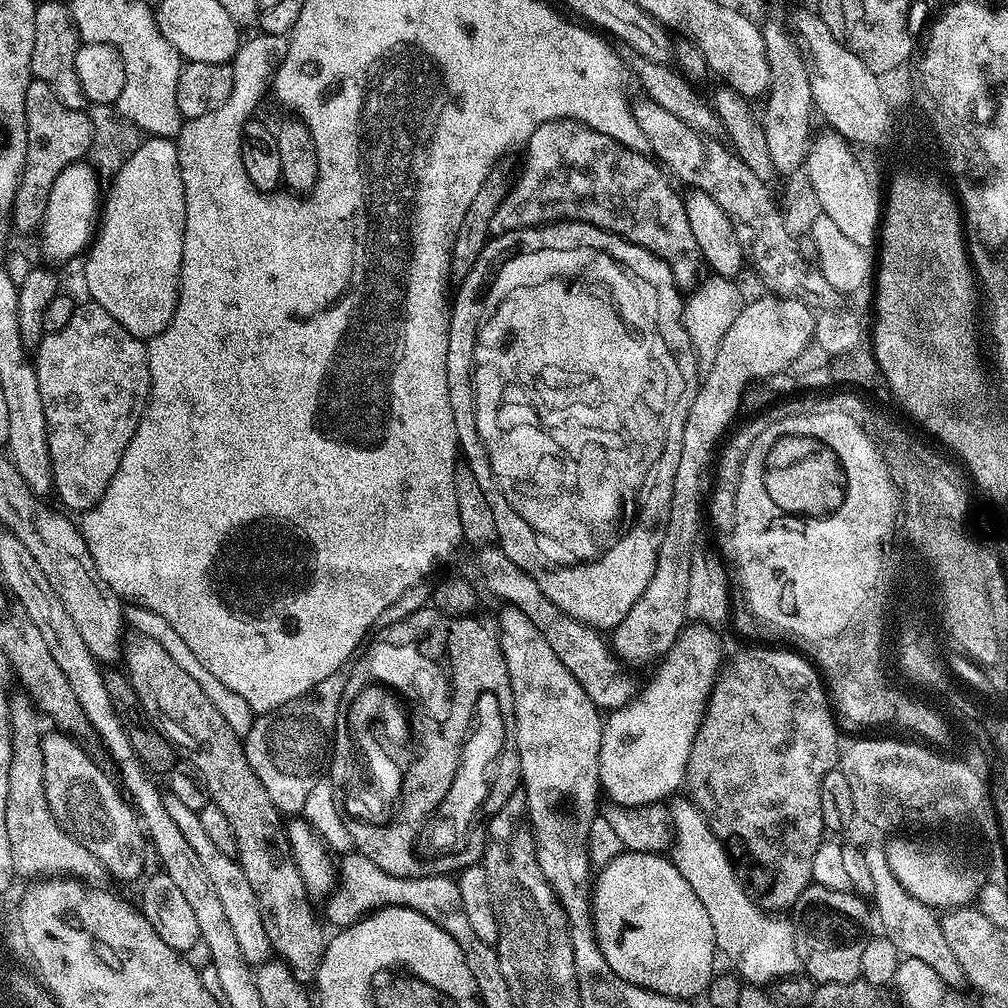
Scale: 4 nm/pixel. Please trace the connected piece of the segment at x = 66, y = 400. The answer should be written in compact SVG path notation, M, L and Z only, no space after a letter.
M80 302L62 330L49 332L41 338L34 352L34 365L38 394L42 394L42 410L46 414L52 487L69 513L89 512L102 494L106 494L106 486L110 486L122 462L122 454L126 454L126 446L130 446L130 438L134 438L144 416L148 395L152 393L148 349L145 341L131 336L113 316L102 310L102 306Z

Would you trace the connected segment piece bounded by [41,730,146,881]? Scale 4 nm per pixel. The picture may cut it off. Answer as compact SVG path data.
M52 730L49 736L47 733L41 744L46 802L56 821L71 834L73 840L82 842L82 846L94 854L105 873L108 871L116 880L139 881L145 875L146 833L133 805L122 795L117 781L115 784L76 745L79 743L73 737L59 730Z

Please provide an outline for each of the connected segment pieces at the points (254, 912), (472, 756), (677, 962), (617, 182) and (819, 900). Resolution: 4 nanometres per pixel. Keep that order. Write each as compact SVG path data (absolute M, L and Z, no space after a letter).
M171 794L164 796L164 805L171 820L178 825L178 831L184 835L186 842L190 842L194 854L198 854L199 860L202 861L210 883L214 886L218 899L222 901L226 918L229 919L230 926L234 929L238 946L241 947L242 956L246 958L246 962L253 966L259 966L265 964L267 960L273 959L272 943L269 936L266 935L266 926L262 926L262 910L258 906L258 898L254 894L249 880L246 879L240 863L233 857L222 854L222 850L218 850L218 846L214 846L214 842L210 842L210 838L202 826L200 813L189 810L180 799L174 798Z
M484 692L479 696L475 706L476 715L469 736L463 744L463 752L460 755L458 774L446 798L442 800L433 815L432 828L430 830L430 842L442 852L458 852L465 848L470 836L472 822L484 805L490 787L489 770L495 760L500 756L508 729L502 718L501 707L498 698L494 694Z
M625 850L605 868L599 869L592 889L592 922L596 942L606 962L610 962L610 970L626 982L663 996L675 996L678 1000L691 1001L692 996L703 997L707 993L716 956L718 960L714 926L710 926L706 906L702 906L698 894L690 890L690 882L682 878L667 855Z
M551 120L538 126L538 130L530 134L526 141L528 153L524 156L524 169L521 170L520 176L518 172L502 206L498 206L494 213L494 218L490 218L492 236L504 236L508 232L519 232L522 228L538 228L553 222L593 224L622 237L623 240L650 250L650 254L666 262L666 266L670 266L674 274L677 289L695 289L702 280L702 261L698 242L694 242L690 221L686 218L684 196L672 189L673 181L651 155L643 156L643 151L622 146L615 135L608 133L607 136L596 128L599 127L583 120Z
M815 882L809 884L790 909L792 933L803 975L817 985L845 984L860 979L862 950L870 932L864 927L870 920L870 908L855 891L839 892Z

